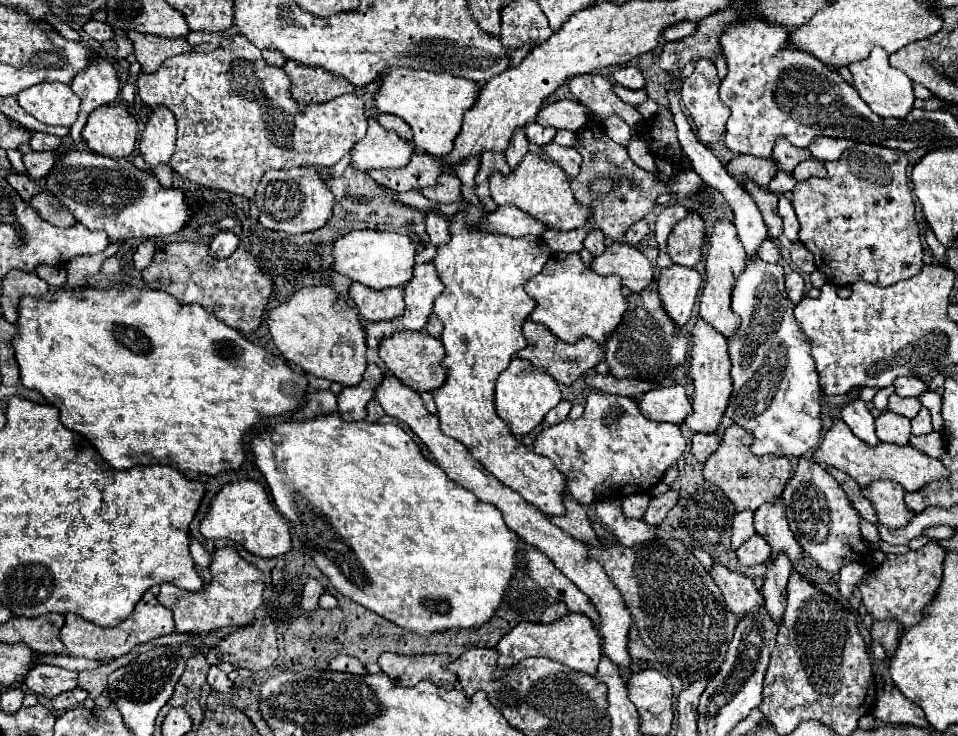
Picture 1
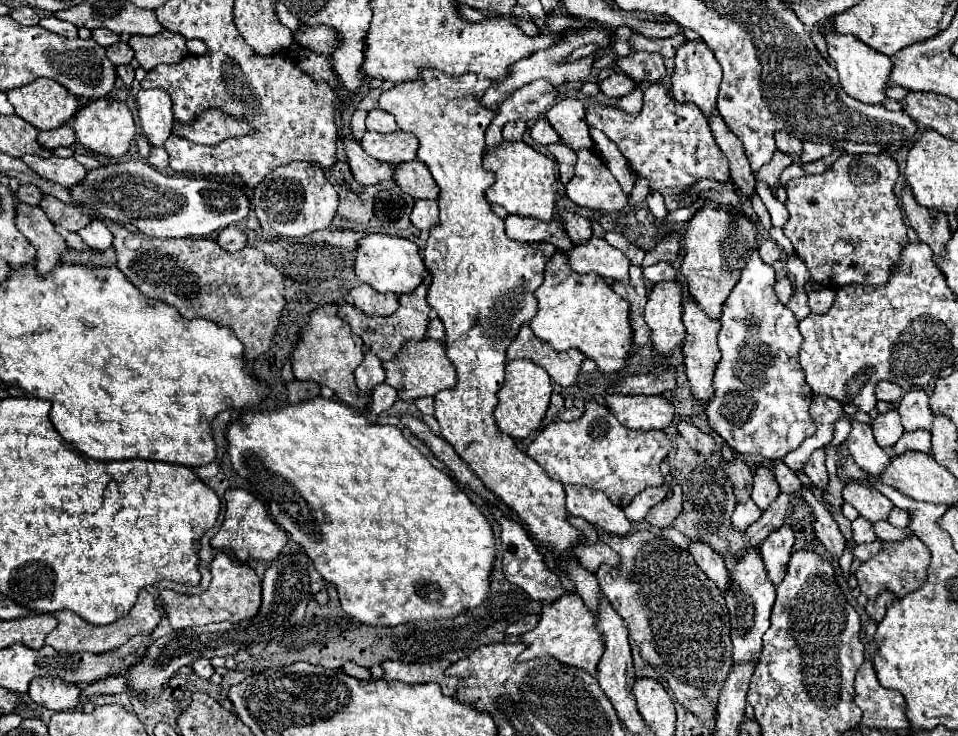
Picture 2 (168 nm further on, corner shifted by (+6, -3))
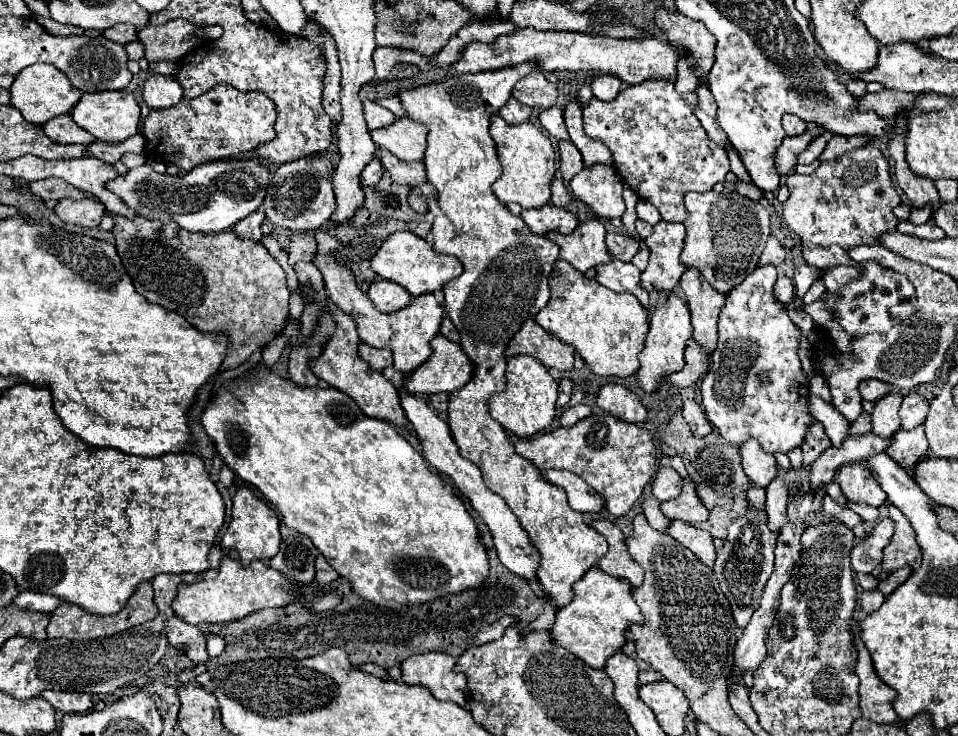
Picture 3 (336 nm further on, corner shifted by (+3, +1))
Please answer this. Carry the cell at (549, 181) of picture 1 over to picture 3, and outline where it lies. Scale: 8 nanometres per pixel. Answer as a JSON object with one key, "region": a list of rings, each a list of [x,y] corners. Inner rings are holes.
{"region":[[[493,116],[491,122],[491,138],[497,146],[497,156],[503,166],[501,178],[493,184],[495,196],[503,204],[517,202],[523,208],[541,208],[551,200],[551,182],[555,176],[555,152],[551,140],[535,128],[531,122],[509,126],[501,120],[501,116]]]}

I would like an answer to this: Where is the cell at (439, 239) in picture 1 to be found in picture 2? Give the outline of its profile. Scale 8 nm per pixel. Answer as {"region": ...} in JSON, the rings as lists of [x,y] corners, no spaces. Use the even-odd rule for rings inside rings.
{"region":[[[414,200],[414,210],[410,214],[412,224],[418,230],[430,230],[438,224],[438,200]]]}

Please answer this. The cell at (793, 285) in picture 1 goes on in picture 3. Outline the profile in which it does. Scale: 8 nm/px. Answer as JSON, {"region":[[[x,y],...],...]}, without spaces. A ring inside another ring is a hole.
{"region":[[[781,276],[777,282],[775,282],[775,298],[783,304],[789,304],[793,302],[795,298],[795,288],[793,288],[793,282],[787,278],[787,276]]]}

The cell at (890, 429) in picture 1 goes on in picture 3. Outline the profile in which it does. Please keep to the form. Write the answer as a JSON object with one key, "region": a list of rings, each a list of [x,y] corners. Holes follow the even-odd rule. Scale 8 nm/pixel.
{"region":[[[891,392],[889,396],[883,396],[881,400],[875,402],[875,408],[871,412],[873,420],[873,434],[881,438],[891,438],[899,428],[899,408],[901,408],[901,394]]]}

